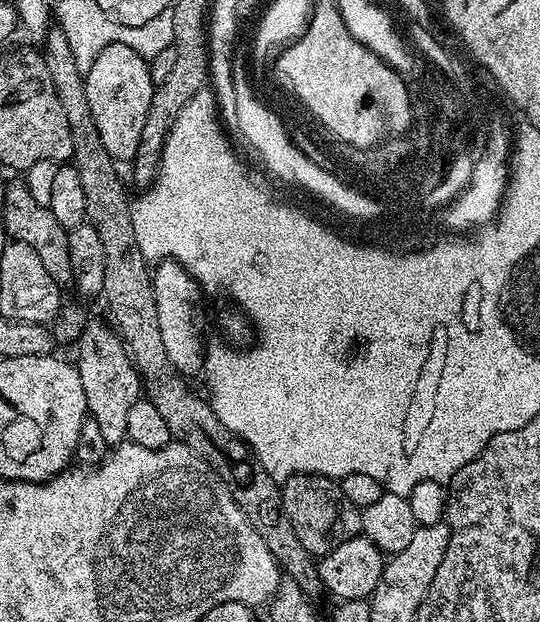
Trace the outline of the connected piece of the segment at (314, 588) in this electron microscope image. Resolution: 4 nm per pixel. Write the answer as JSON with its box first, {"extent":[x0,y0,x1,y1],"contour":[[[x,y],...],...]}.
{"extent":[42,29,322,599],"contour":[[[51,29],[46,41],[42,46],[42,53],[46,60],[46,68],[50,68],[50,80],[54,80],[54,92],[58,95],[58,100],[62,104],[62,113],[66,115],[66,124],[70,124],[70,144],[72,145],[72,156],[70,165],[78,172],[82,189],[86,192],[86,220],[98,232],[98,237],[102,239],[102,252],[106,252],[106,276],[104,277],[104,292],[102,302],[108,305],[108,314],[112,317],[111,325],[115,333],[119,334],[121,342],[128,350],[128,357],[136,365],[136,371],[140,374],[143,393],[149,402],[158,408],[159,414],[166,419],[173,439],[182,442],[186,448],[194,452],[203,462],[211,466],[220,479],[224,481],[225,488],[230,492],[230,496],[242,508],[246,520],[262,536],[266,543],[266,548],[274,556],[274,560],[280,563],[281,571],[292,581],[302,588],[302,592],[307,598],[319,599],[322,594],[320,575],[318,573],[317,559],[306,548],[302,548],[302,543],[298,541],[298,535],[290,524],[286,512],[282,508],[282,496],[280,495],[281,483],[277,479],[271,478],[262,468],[262,464],[246,445],[243,438],[232,434],[218,420],[218,416],[212,410],[211,401],[199,398],[190,387],[187,386],[186,378],[177,371],[166,356],[165,345],[162,344],[161,329],[158,328],[158,311],[154,300],[154,290],[152,288],[152,273],[148,259],[142,256],[142,248],[138,248],[138,240],[134,236],[134,220],[132,219],[132,202],[128,194],[124,191],[124,182],[120,179],[118,163],[115,158],[106,152],[102,144],[102,136],[98,136],[98,124],[94,124],[94,116],[90,113],[90,100],[84,98],[84,75],[78,72],[74,60],[70,56],[70,48],[66,44],[66,36],[59,29]]]}

